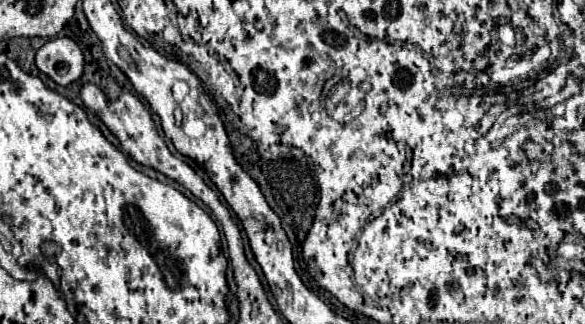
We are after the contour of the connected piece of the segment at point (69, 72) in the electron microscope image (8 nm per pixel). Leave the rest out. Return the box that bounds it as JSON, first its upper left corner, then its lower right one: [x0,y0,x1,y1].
[36,37,84,85]

